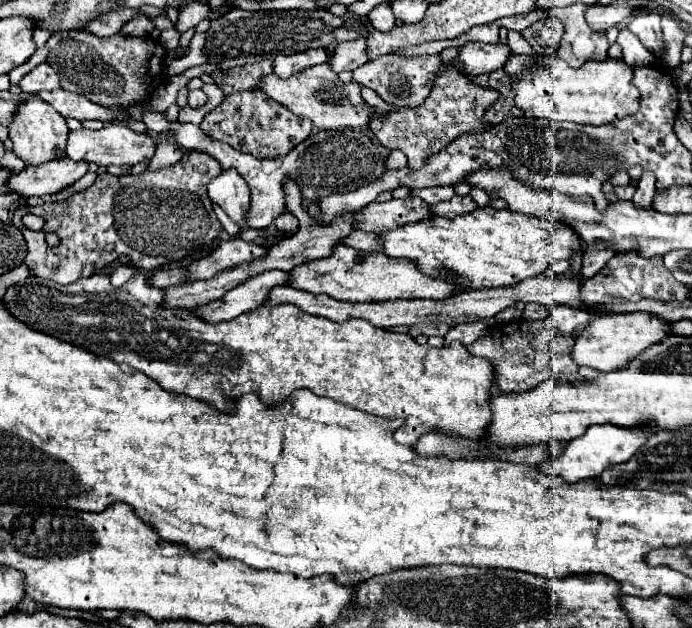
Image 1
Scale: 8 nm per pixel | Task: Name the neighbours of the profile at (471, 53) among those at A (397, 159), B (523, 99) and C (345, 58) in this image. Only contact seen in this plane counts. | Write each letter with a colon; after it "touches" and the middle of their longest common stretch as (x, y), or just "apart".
A: apart
B: touches (506, 61)
C: apart

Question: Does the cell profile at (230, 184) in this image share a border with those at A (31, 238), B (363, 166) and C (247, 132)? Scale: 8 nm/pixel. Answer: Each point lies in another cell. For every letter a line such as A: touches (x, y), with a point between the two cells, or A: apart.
A: touches (209, 183)
B: touches (249, 192)
C: apart

